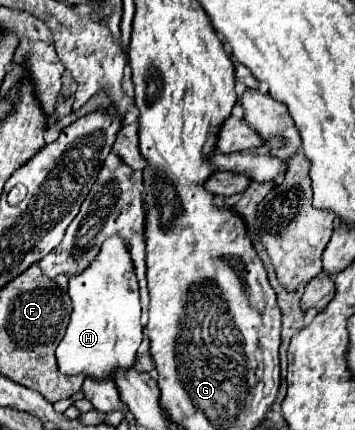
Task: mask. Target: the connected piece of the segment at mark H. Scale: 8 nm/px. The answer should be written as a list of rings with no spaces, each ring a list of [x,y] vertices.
[[[110,236],[104,240],[100,252],[88,268],[70,278],[68,294],[72,298],[74,312],[66,336],[56,350],[60,372],[68,376],[86,374],[102,380],[112,376],[118,368],[132,368],[136,350],[142,342],[140,286],[136,280],[134,260],[120,236]]]

